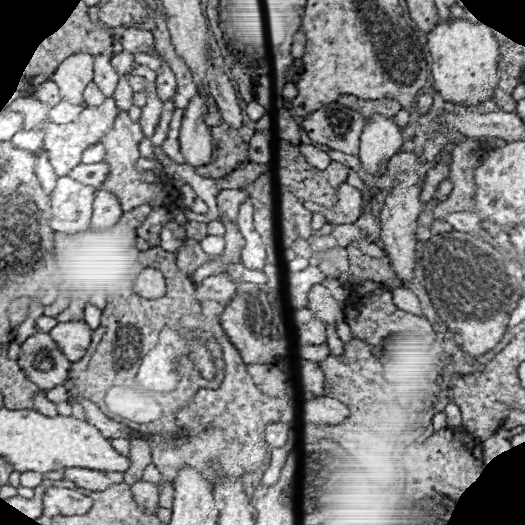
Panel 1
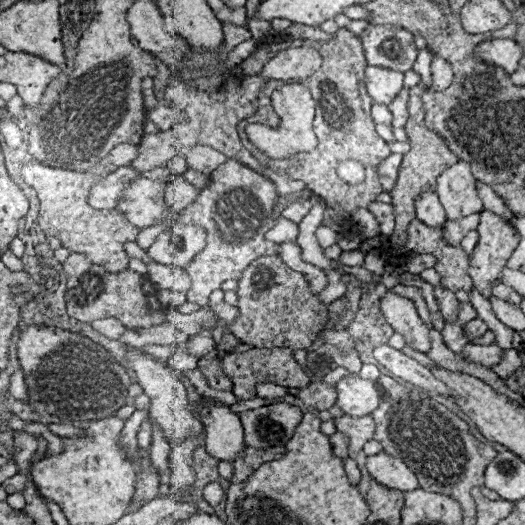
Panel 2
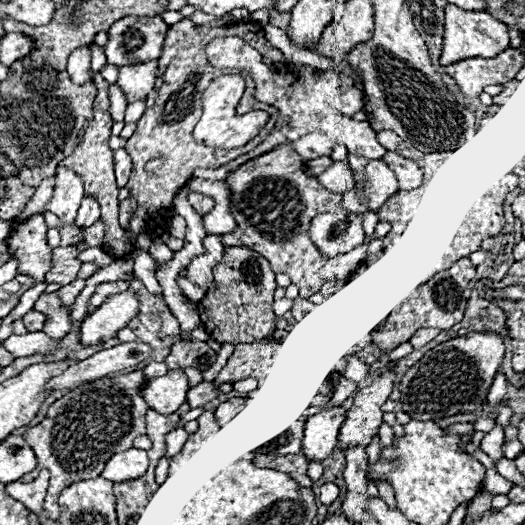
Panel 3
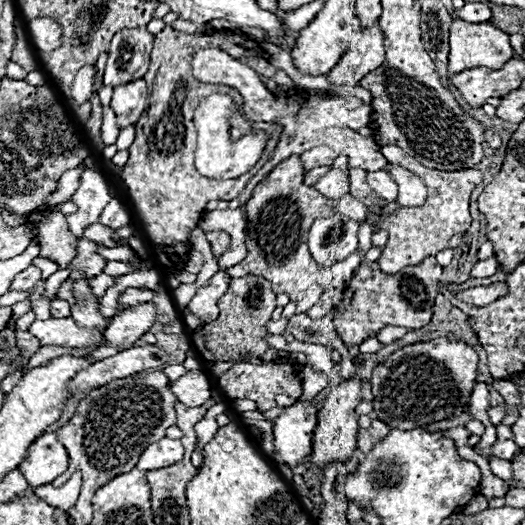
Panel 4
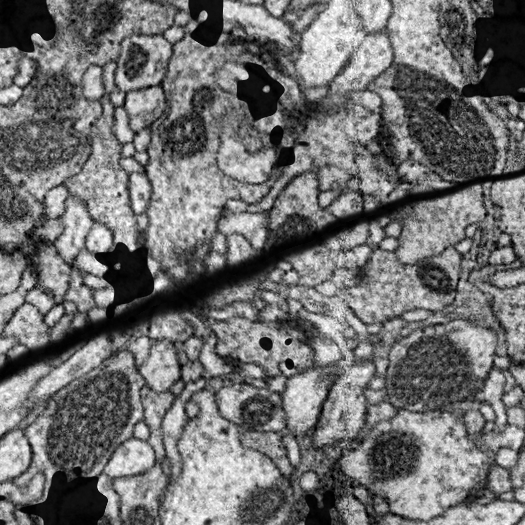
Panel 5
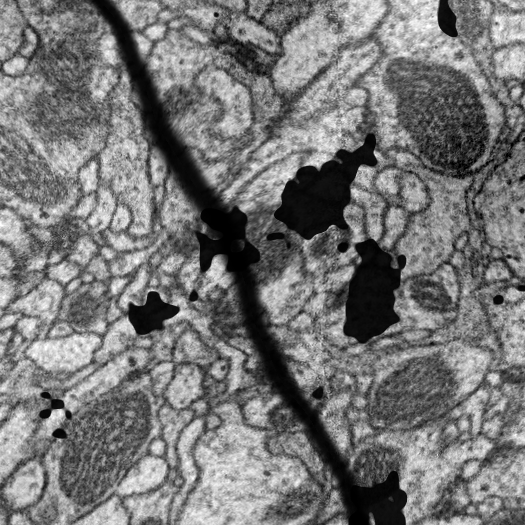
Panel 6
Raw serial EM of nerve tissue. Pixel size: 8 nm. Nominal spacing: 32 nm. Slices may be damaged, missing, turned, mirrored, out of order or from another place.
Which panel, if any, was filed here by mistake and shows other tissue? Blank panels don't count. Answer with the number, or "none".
none

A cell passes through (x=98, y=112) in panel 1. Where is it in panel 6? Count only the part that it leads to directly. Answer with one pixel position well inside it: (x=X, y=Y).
(x=82, y=251)

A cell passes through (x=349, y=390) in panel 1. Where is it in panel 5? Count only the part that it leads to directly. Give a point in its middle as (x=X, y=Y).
(x=438, y=223)

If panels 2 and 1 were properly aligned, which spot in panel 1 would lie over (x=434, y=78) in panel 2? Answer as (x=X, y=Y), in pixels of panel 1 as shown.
(x=26, y=310)

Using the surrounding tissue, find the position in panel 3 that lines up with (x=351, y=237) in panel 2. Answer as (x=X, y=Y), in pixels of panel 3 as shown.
(x=156, y=230)

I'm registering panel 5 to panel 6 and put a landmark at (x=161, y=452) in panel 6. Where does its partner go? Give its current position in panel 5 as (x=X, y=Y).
(x=146, y=437)

